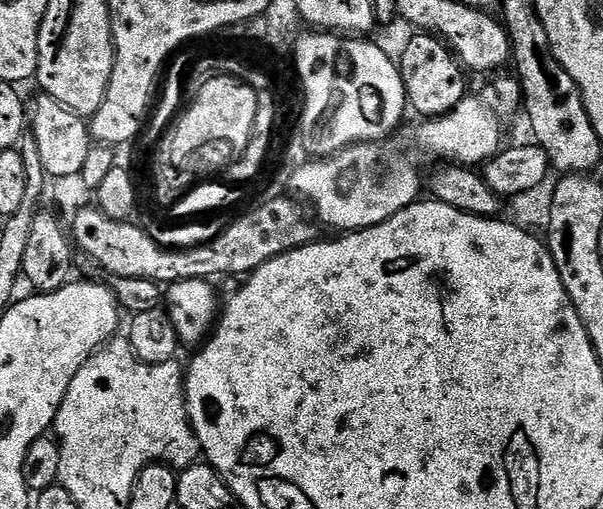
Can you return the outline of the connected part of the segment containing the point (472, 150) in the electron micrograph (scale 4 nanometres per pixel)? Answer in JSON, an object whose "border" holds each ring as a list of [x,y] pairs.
{"border":[[[467,95],[455,106],[448,115],[435,117],[424,122],[425,126],[417,133],[417,141],[429,153],[434,153],[437,157],[442,157],[442,162],[460,165],[462,167],[481,167],[486,161],[496,157],[502,152],[501,145],[501,117],[497,114],[497,109],[489,101],[484,101],[481,97]]]}

